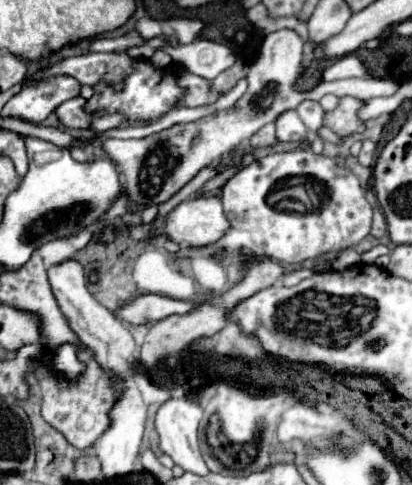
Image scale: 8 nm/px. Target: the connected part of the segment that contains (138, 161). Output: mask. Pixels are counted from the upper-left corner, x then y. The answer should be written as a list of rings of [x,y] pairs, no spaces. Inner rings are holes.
[[[282,29],[266,35],[258,59],[250,65],[248,73],[248,91],[230,111],[220,111],[216,119],[200,119],[188,125],[174,125],[158,135],[146,139],[106,139],[102,149],[112,157],[124,171],[126,187],[124,195],[128,197],[128,211],[138,211],[142,205],[160,205],[178,193],[196,173],[222,155],[234,151],[242,141],[250,139],[260,127],[274,121],[282,111],[296,109],[306,97],[294,89],[298,79],[300,61],[302,61],[304,41],[296,31]],[[180,131],[180,135],[176,135]]]

